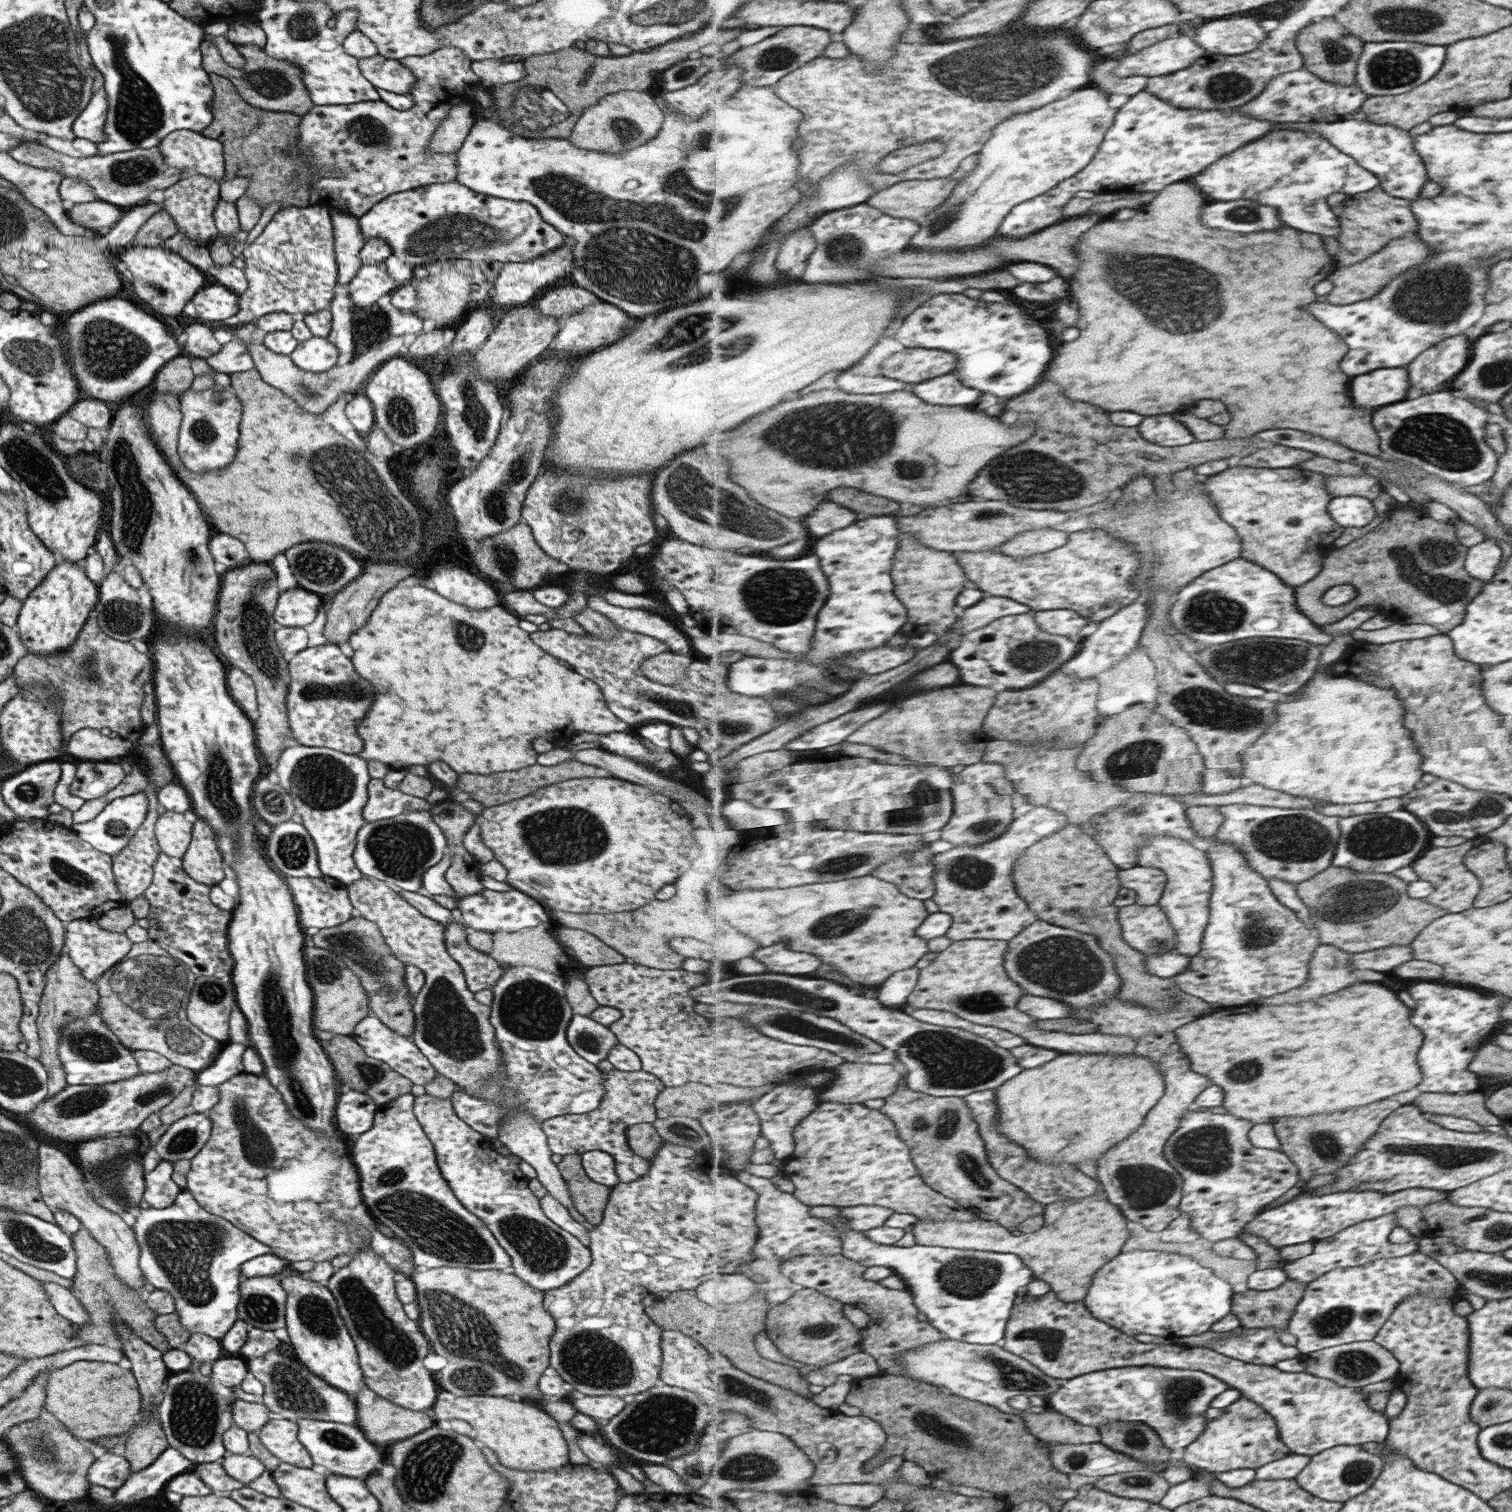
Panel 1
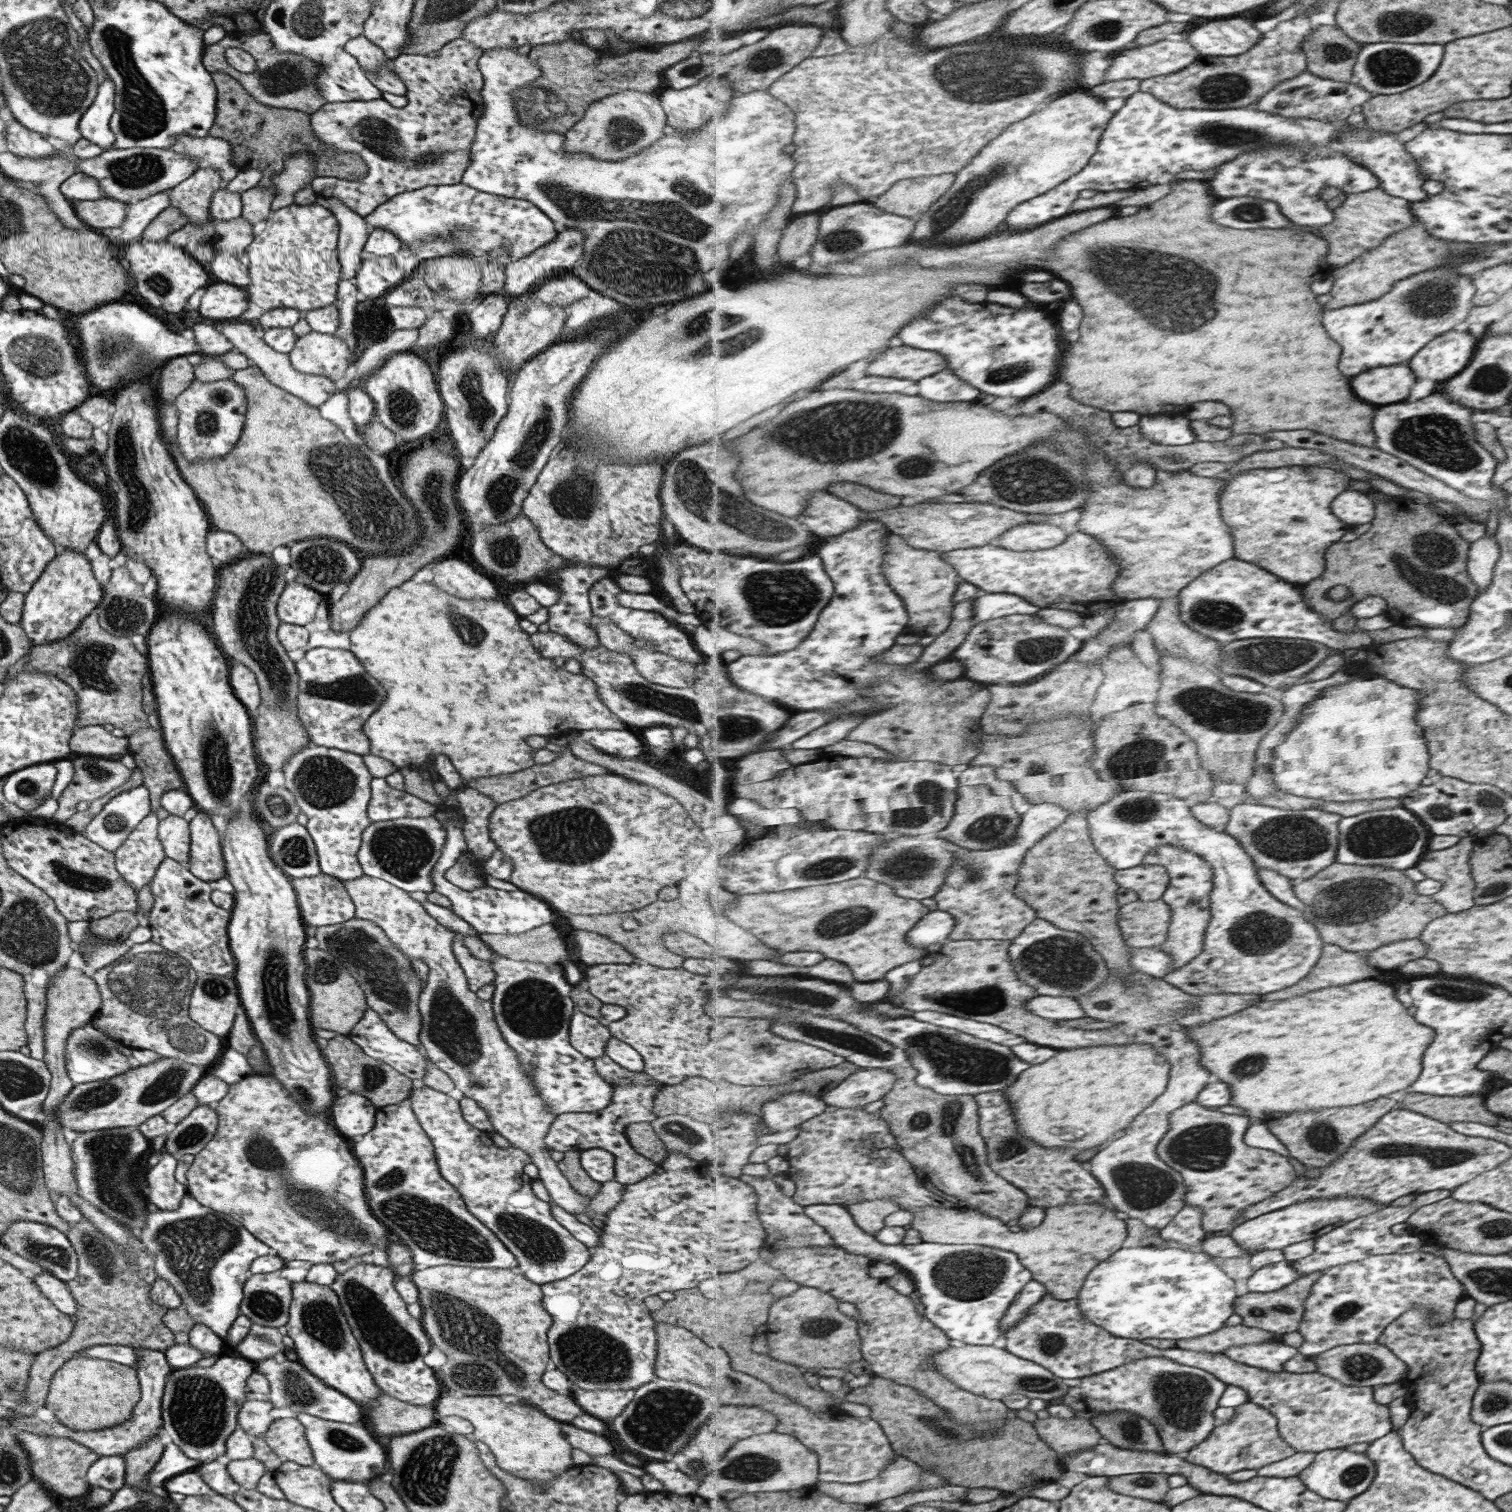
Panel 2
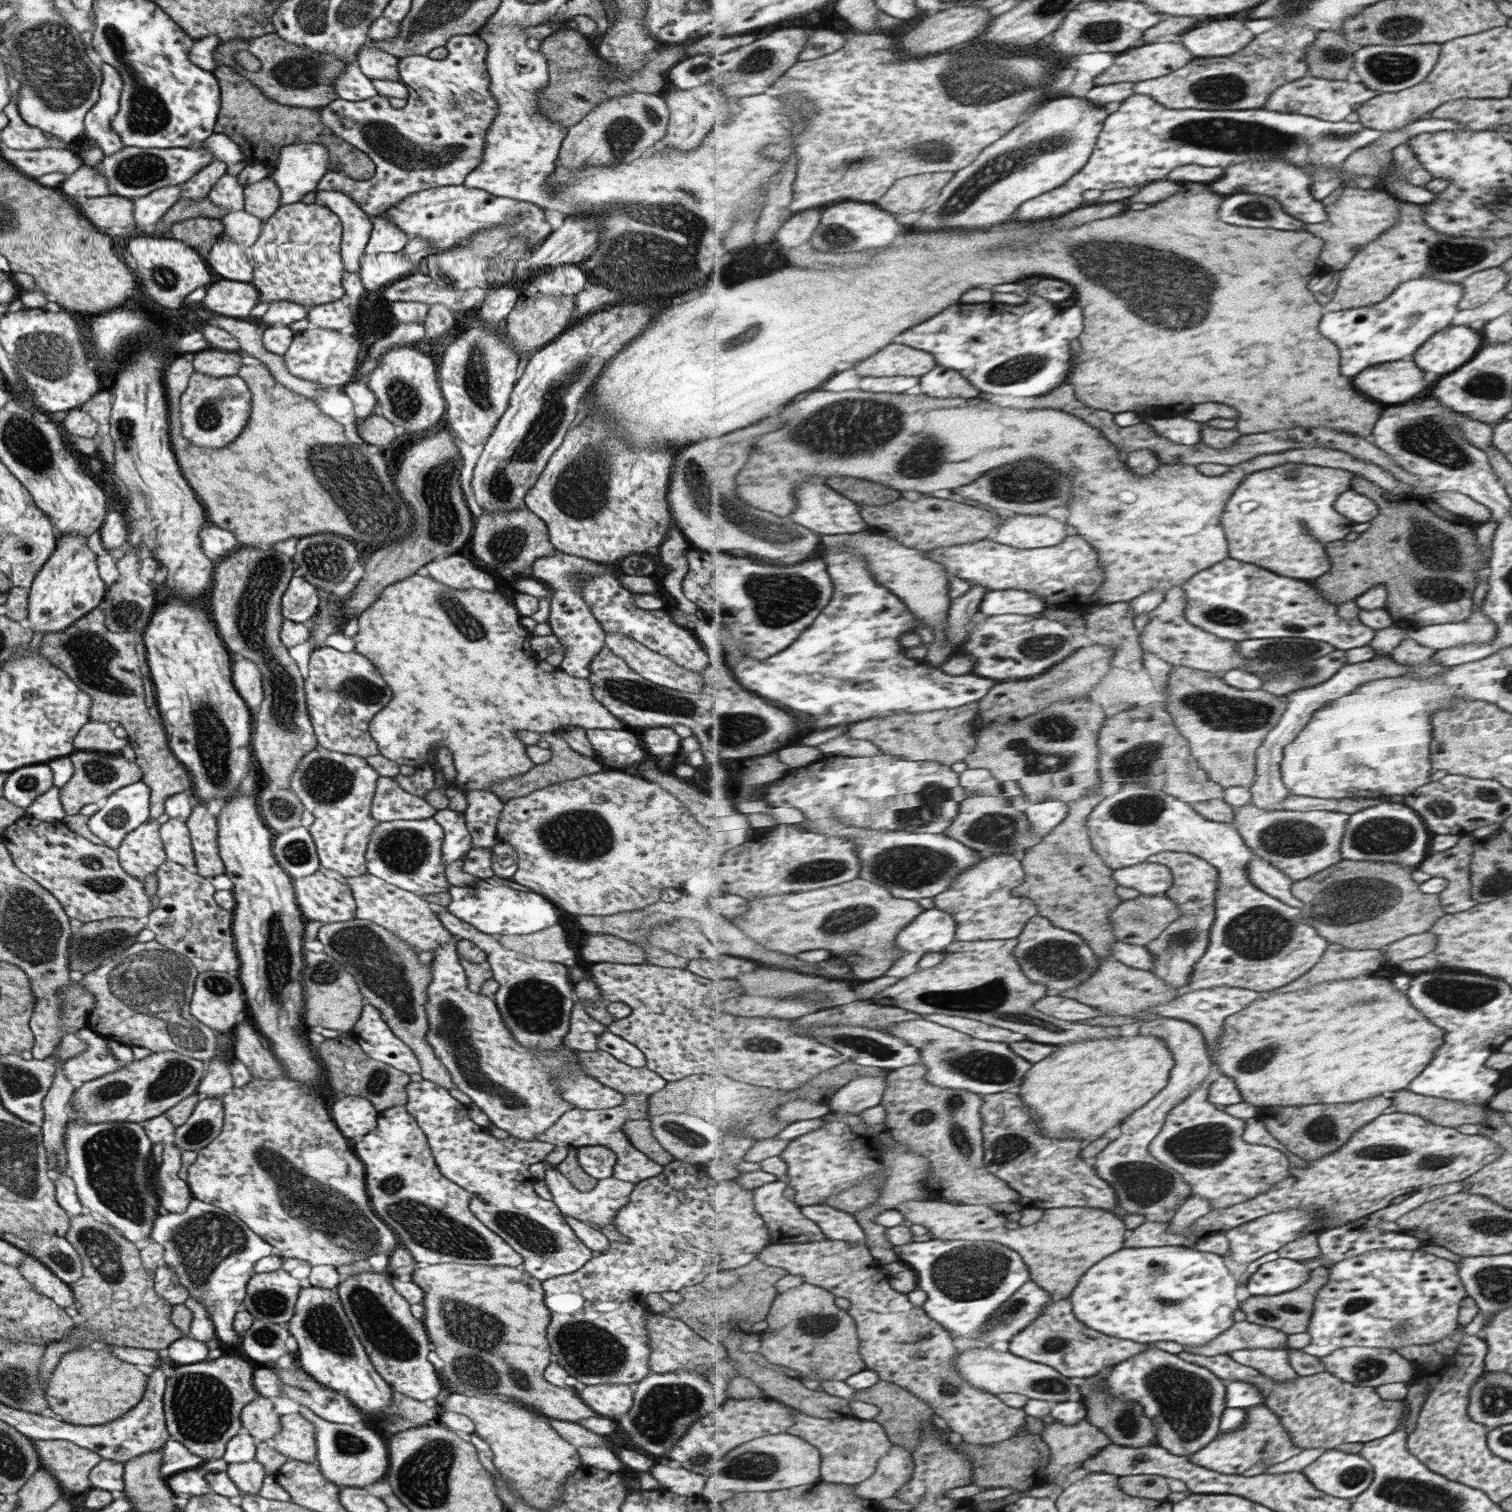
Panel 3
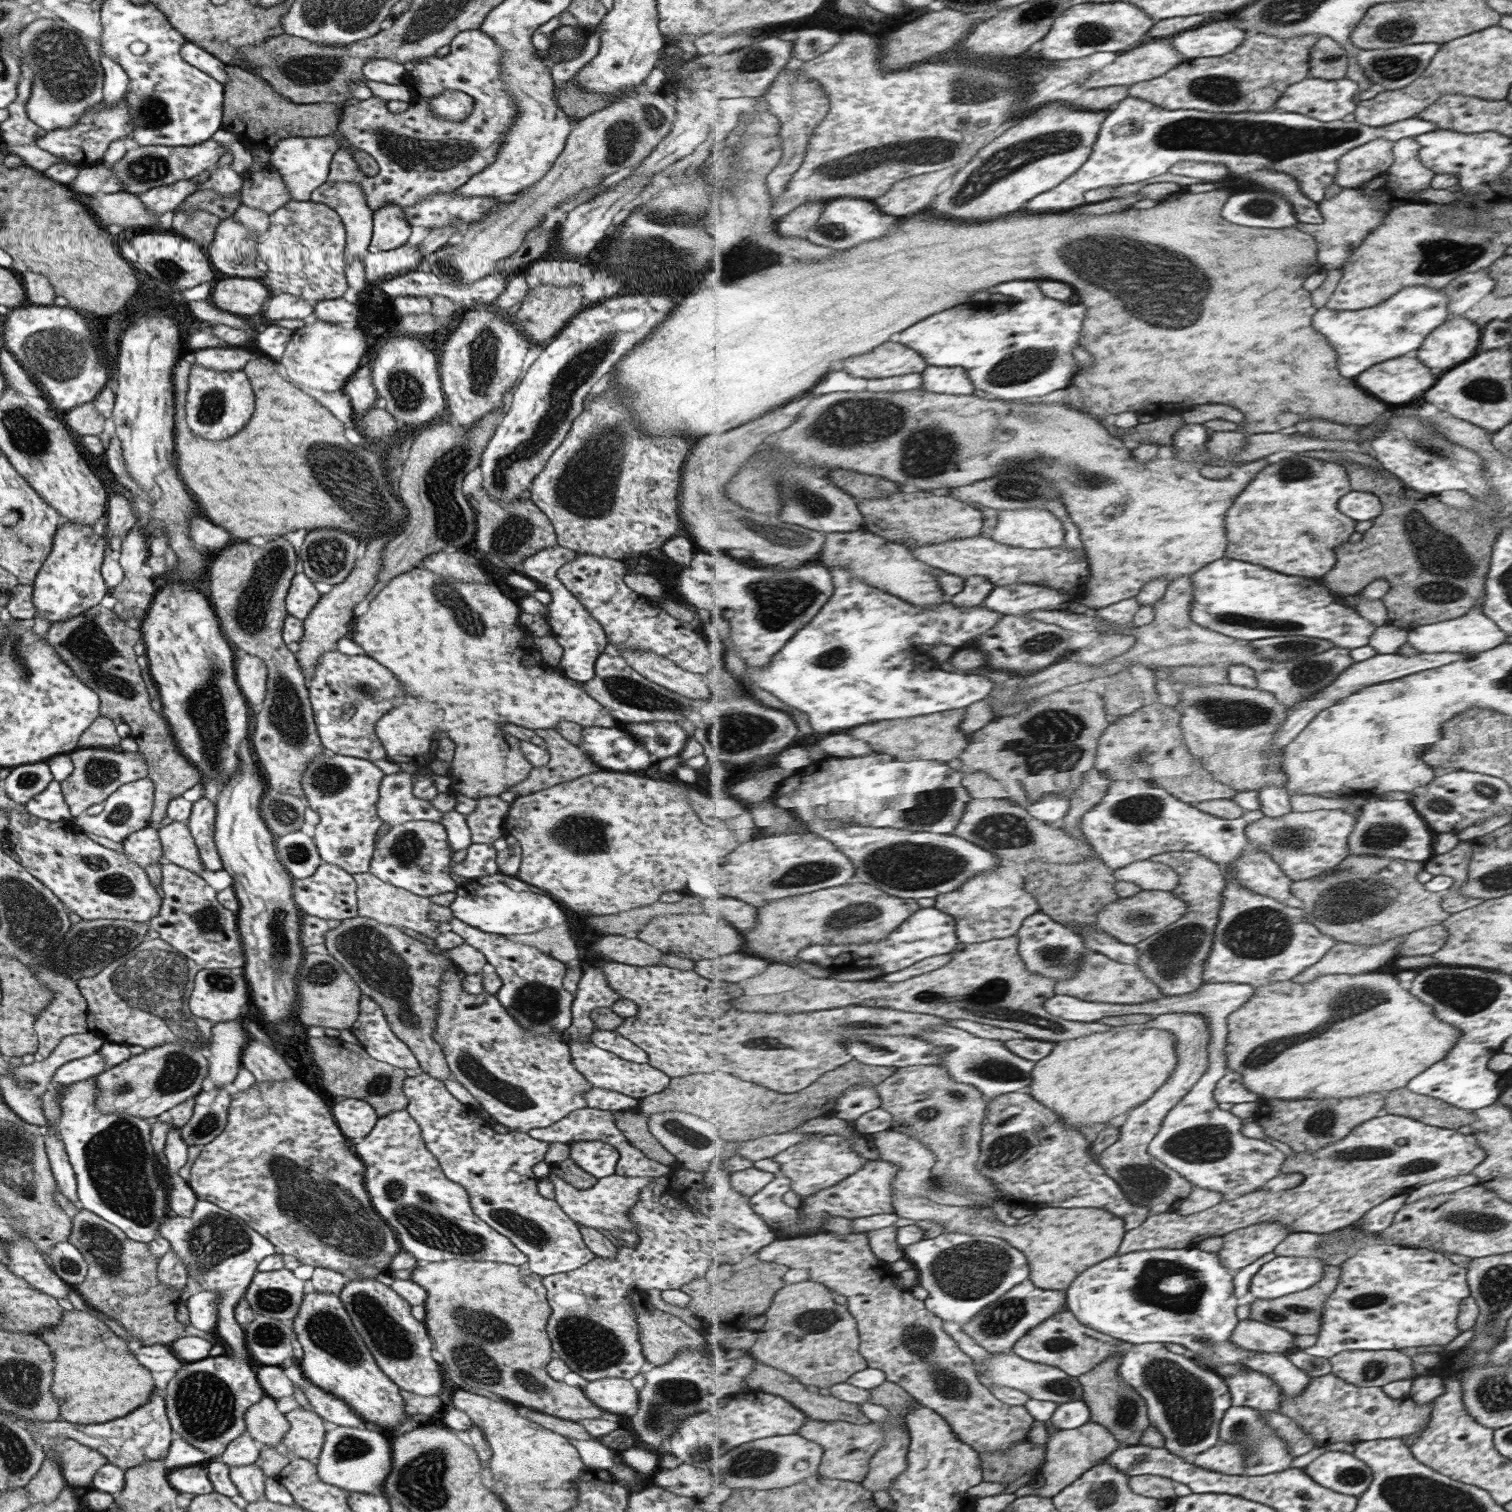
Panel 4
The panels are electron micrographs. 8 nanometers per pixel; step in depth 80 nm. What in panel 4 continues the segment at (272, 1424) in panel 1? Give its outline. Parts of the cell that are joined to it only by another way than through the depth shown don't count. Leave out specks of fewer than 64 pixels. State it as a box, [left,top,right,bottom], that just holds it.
[280,1407,326,1460]

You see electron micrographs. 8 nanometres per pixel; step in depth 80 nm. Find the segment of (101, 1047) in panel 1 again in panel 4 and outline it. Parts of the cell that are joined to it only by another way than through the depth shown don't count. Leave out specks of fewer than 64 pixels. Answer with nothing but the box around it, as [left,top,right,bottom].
[51,1050,107,1085]

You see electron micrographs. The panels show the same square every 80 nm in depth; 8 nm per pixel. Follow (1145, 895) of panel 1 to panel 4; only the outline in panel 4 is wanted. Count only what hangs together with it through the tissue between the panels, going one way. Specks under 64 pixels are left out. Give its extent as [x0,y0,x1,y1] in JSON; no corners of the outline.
[1115,858,1180,891]

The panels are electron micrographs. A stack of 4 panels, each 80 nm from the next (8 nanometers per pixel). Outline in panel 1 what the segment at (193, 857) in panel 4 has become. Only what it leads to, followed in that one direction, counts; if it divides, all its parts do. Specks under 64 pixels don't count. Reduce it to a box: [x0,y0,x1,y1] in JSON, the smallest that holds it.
[154,811,192,859]

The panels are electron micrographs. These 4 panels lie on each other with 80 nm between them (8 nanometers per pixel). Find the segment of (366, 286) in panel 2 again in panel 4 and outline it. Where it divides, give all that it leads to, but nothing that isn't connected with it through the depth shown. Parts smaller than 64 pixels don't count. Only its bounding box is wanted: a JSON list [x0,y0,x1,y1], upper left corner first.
[361,239,422,284]

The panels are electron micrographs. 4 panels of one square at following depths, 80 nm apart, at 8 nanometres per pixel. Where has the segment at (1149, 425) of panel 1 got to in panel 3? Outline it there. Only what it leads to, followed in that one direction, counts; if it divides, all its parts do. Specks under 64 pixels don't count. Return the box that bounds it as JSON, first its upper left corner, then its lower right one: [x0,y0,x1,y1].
[1149,418,1203,445]

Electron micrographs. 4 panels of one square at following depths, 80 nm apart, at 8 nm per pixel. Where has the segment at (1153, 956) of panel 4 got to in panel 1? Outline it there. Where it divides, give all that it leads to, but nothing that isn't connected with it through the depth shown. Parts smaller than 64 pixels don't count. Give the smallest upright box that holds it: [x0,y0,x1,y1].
[1137,834,1214,959]

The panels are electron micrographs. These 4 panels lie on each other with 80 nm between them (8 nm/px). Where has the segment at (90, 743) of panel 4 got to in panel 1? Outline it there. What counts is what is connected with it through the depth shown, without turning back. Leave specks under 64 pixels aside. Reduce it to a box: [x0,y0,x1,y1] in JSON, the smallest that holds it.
[65,729,131,761]

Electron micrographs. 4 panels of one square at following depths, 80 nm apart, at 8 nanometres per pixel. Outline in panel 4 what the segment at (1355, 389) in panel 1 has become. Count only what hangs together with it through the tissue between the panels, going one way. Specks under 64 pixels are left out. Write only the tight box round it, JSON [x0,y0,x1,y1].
[1357,356,1433,404]

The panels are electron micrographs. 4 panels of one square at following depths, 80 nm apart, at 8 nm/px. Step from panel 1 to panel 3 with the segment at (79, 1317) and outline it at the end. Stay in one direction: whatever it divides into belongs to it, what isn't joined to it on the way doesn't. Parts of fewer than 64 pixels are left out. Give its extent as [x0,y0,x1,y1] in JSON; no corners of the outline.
[19,1252,74,1308]

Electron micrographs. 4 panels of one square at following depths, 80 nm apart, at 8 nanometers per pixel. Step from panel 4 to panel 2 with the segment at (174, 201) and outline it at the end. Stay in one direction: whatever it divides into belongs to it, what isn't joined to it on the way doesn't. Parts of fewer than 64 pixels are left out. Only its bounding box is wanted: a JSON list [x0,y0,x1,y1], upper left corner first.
[113,191,170,243]

